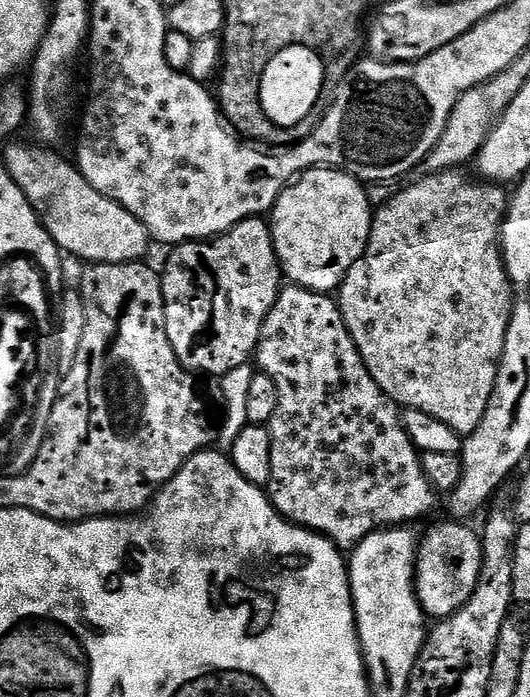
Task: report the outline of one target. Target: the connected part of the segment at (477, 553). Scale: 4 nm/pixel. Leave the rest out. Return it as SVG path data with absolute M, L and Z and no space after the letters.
M464 522L440 524L429 530L418 544L416 554L416 596L425 617L443 618L454 615L474 594L482 570L481 537L472 533Z

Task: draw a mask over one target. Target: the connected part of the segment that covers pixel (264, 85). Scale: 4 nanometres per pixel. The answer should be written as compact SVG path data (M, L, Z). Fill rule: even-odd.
M301 44L286 46L266 66L260 79L260 105L279 128L298 126L321 103L324 96L324 60L313 48Z

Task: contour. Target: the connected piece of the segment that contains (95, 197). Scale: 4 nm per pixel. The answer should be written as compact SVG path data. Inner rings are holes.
M9 143L2 162L10 178L26 194L30 206L61 253L94 264L131 264L145 259L148 231L119 204L106 198L81 174L71 159L63 160L51 147L39 143Z

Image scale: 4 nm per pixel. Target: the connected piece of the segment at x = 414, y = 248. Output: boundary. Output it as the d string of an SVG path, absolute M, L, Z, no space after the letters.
M449 170L436 172L433 176L421 175L417 184L402 189L397 196L396 193L389 195L388 199L379 205L380 208L375 209L368 245L358 258L358 262L350 266L346 278L340 284L338 303L348 333L354 338L364 365L368 367L374 382L378 382L381 390L391 400L395 400L397 405L408 410L430 414L436 421L450 426L455 432L467 434L475 430L485 417L496 379L502 371L500 360L504 357L506 334L512 321L514 289L512 283L508 281L504 257L500 255L500 225L504 223L504 214L508 211L509 193L501 185L491 182L475 184L474 181L467 180L462 173L463 171L460 170Z

